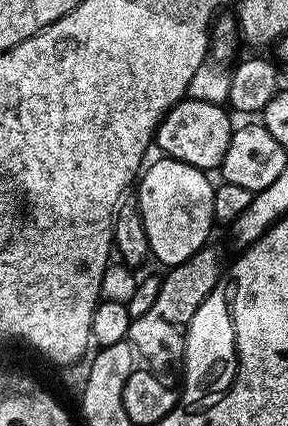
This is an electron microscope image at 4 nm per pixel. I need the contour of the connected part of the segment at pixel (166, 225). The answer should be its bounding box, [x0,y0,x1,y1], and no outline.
[135,156,215,267]

